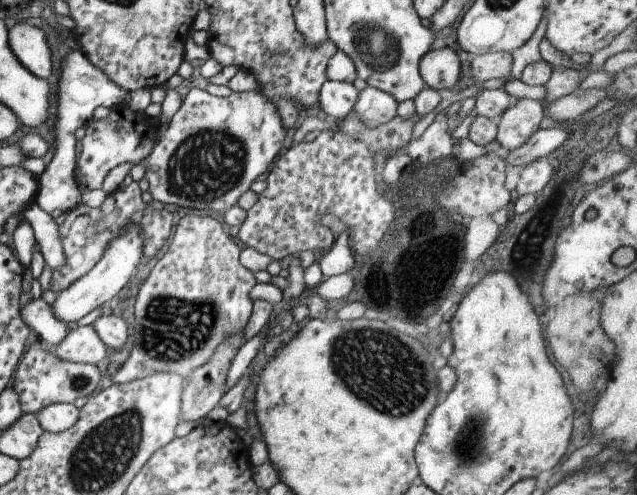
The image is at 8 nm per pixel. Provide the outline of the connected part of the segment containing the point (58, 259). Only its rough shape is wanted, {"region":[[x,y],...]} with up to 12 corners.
{"region":[[36,202],[25,219],[33,228],[47,266],[65,264],[59,225]]}

